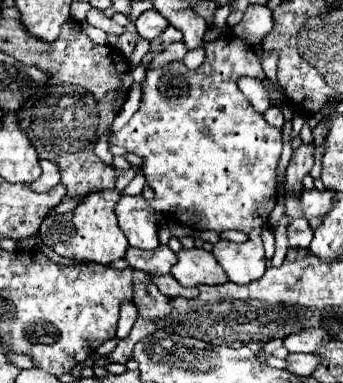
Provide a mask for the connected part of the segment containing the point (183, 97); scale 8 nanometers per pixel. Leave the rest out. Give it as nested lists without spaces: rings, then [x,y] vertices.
[[[223,34],[213,42],[205,42],[205,62],[197,70],[187,70],[181,60],[165,64],[163,68],[147,68],[141,84],[141,106],[119,132],[109,134],[109,144],[125,146],[127,152],[133,152],[143,160],[141,172],[153,190],[151,200],[145,200],[141,194],[121,196],[115,206],[119,228],[127,236],[129,244],[141,250],[153,250],[159,246],[159,228],[155,220],[155,214],[159,212],[177,218],[183,226],[193,230],[241,230],[249,236],[249,240],[235,243],[220,239],[213,245],[212,252],[229,280],[247,284],[253,278],[259,278],[267,268],[261,230],[267,226],[267,218],[275,206],[277,166],[283,144],[281,130],[267,124],[259,112],[253,112],[253,106],[249,106],[249,100],[237,88],[237,80],[241,76],[262,79],[266,74],[259,64],[255,48],[235,34]]]

